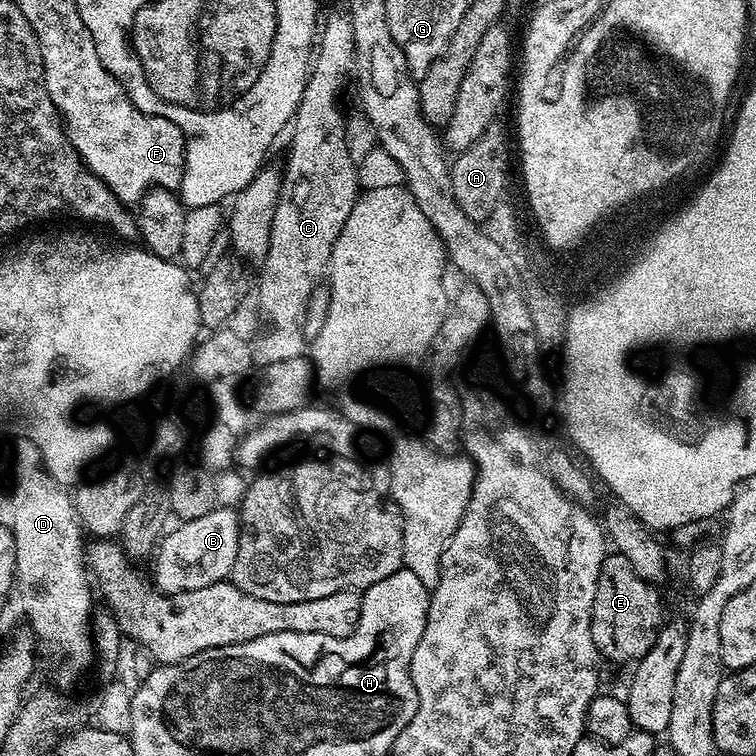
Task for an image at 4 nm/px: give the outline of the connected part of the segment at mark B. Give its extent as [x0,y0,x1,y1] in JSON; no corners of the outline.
[154,506,240,596]

